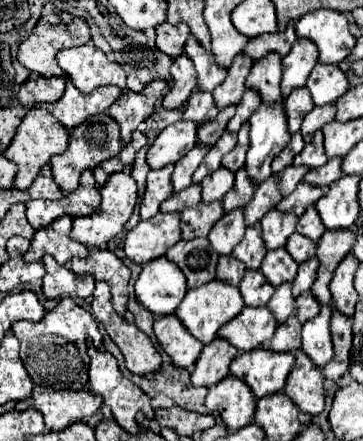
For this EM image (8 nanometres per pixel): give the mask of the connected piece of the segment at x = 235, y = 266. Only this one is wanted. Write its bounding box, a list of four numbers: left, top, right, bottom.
[218,255,244,285]

